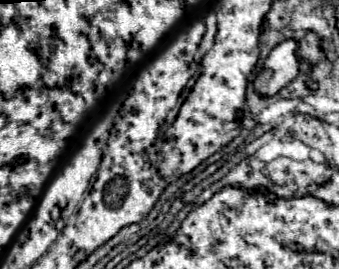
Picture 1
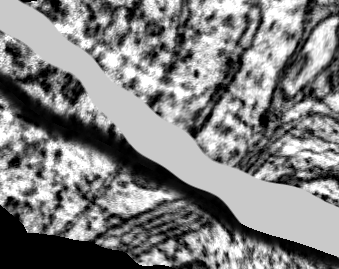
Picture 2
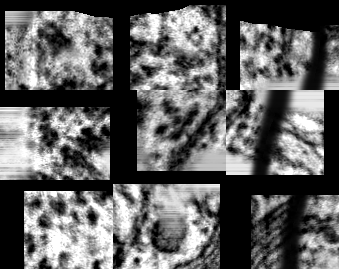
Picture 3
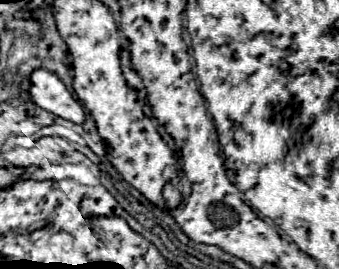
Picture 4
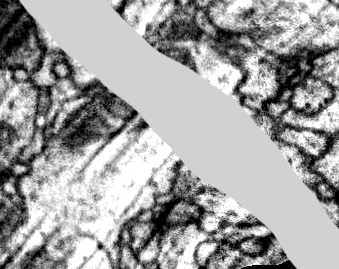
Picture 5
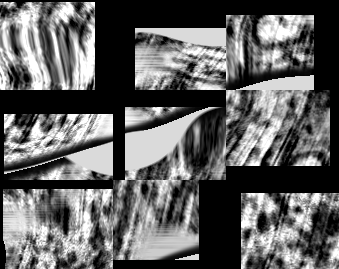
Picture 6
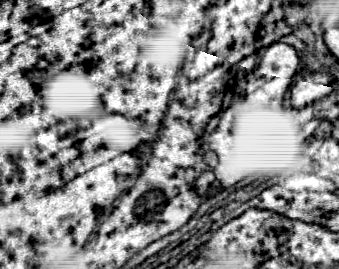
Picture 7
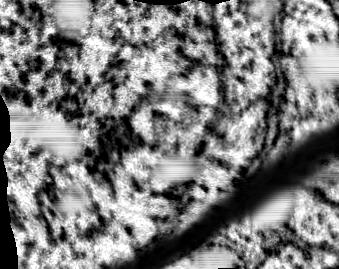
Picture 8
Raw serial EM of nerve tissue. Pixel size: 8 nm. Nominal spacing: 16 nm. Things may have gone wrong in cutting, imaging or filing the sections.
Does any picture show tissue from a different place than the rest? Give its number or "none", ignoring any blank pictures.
5

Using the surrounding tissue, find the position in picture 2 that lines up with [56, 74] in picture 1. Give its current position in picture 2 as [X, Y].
[30, 69]

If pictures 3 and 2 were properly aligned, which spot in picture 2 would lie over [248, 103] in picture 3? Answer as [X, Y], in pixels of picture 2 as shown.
[234, 72]

